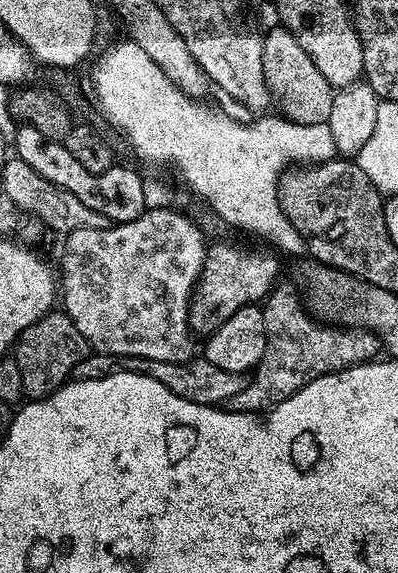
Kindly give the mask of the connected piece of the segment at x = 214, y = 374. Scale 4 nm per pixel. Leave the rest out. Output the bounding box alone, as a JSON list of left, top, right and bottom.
[72,352,246,406]

